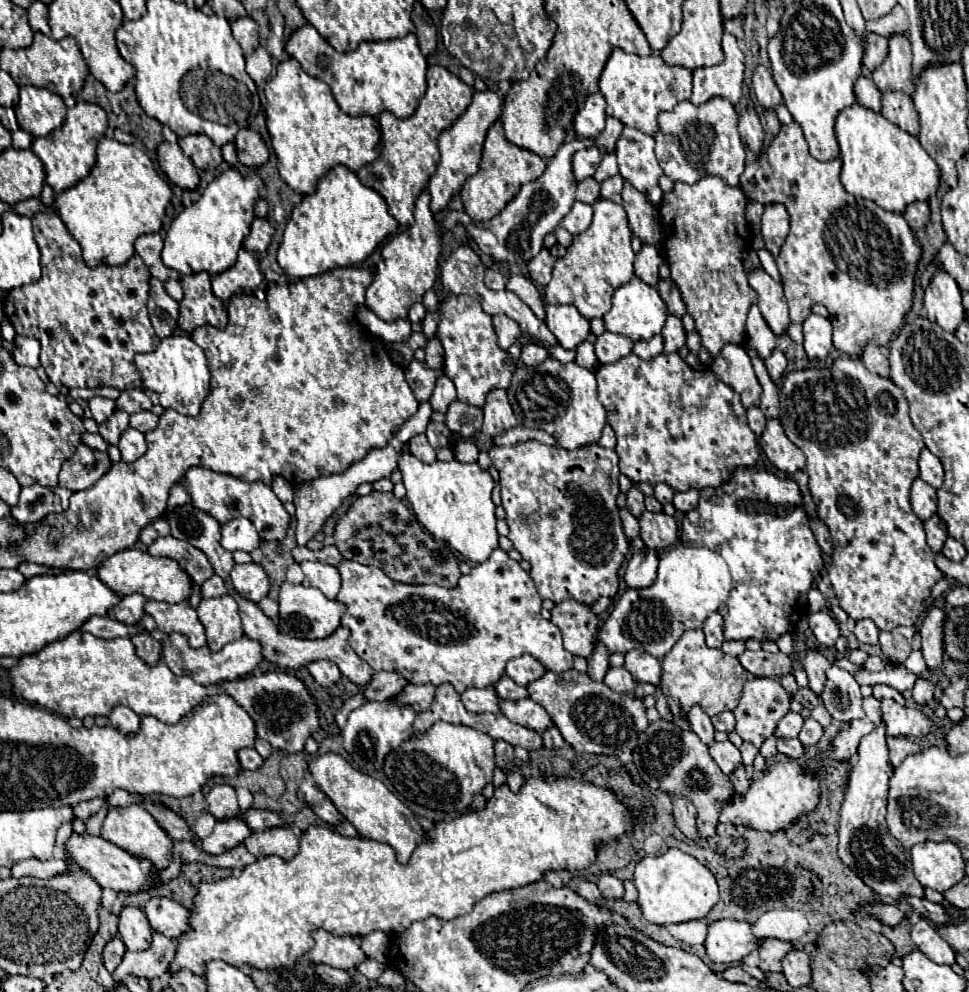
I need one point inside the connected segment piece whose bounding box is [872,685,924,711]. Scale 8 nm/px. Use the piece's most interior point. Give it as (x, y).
(878, 691)

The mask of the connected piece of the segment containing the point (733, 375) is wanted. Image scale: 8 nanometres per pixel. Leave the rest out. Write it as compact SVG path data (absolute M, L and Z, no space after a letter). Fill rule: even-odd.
M724 344L724 348L714 358L710 368L712 372L716 372L716 376L720 376L720 380L724 380L728 386L732 386L740 394L742 404L746 408L758 404L760 384L756 380L752 362L748 360L748 354L744 352L742 346Z

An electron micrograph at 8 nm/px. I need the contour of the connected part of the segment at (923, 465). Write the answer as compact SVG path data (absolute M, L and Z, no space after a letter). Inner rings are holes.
M924 448L920 452L918 466L920 466L920 478L924 482L932 484L934 488L940 488L942 486L942 482L944 482L944 468L942 468L940 460L928 448Z

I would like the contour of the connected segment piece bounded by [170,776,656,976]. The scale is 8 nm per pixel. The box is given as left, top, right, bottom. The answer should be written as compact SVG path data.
M528 776L522 784L522 788L514 794L508 784L502 784L494 790L494 796L486 802L486 808L484 810L478 810L478 812L468 812L468 814L462 814L454 820L442 820L442 822L436 822L430 830L426 830L426 840L414 850L412 858L408 864L400 864L396 860L396 854L394 850L388 846L388 844L382 844L382 842L376 842L376 840L368 840L368 838L362 838L362 836L356 836L356 838L348 838L348 836L342 836L326 826L310 826L302 838L300 838L300 852L290 858L290 860L284 860L280 856L262 856L258 858L254 864L246 866L240 876L232 876L232 878L226 878L226 880L220 880L220 882L204 882L200 884L200 890L194 898L194 910L192 910L192 916L190 916L190 930L178 938L178 952L176 952L176 958L172 960L170 964L170 972L176 972L180 968L188 968L200 976L204 976L204 964L208 960L224 960L232 966L242 966L242 964L250 964L250 966L256 966L256 968L262 968L262 970L272 970L272 968L288 968L296 962L298 956L304 956L310 948L312 948L312 936L310 932L316 930L316 928L324 928L336 936L366 936L374 930L382 930L386 934L398 934L402 932L404 928L410 928L412 922L416 920L424 920L428 916L440 916L444 920L452 920L456 916L462 916L462 914L468 914L470 908L482 900L484 896L492 894L492 892L500 892L500 890L510 890L510 888L520 888L520 886L526 886L526 884L532 884L532 882L538 882L544 878L546 872L552 872L552 870L584 870L588 866L592 866L596 862L596 854L600 852L602 846L606 844L612 844L612 842L618 842L622 836L626 836L628 832L634 832L636 828L642 828L644 824L652 824L656 818L656 808L652 804L640 808L640 810L630 810L628 804L624 800L620 800L616 796L616 792L612 792L610 788L598 788L594 786L592 782L586 782L582 778L570 778L570 776L550 776L550 778L538 778L538 776Z

